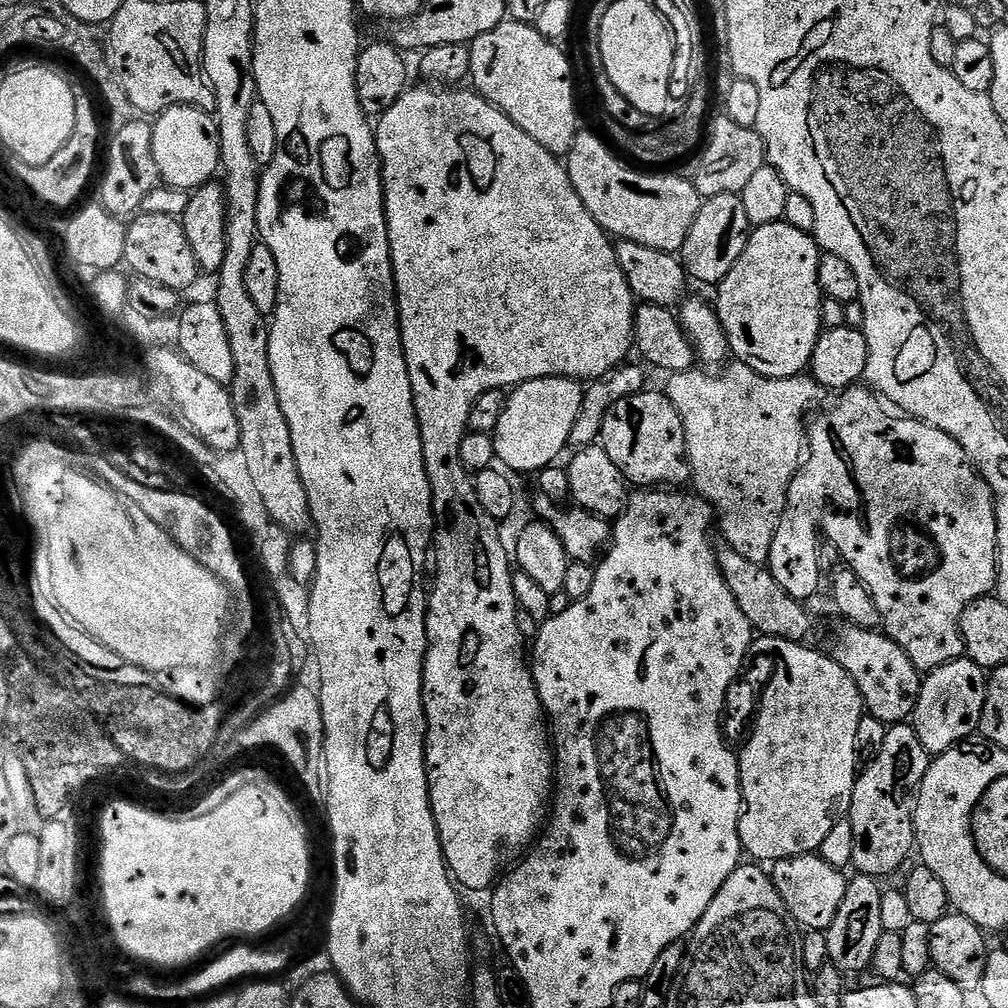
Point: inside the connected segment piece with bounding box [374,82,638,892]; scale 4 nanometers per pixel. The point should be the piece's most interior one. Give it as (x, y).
(502, 276)

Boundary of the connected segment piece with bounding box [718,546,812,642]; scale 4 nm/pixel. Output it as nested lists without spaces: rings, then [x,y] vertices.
[[[724,546],[718,552],[720,558],[720,569],[722,570],[738,606],[742,606],[742,614],[752,624],[753,629],[760,636],[777,636],[783,640],[795,640],[797,642],[807,641],[808,631],[812,628],[812,616],[807,612],[805,605],[796,600],[772,577],[772,569],[750,562],[750,558],[742,558],[738,550]]]

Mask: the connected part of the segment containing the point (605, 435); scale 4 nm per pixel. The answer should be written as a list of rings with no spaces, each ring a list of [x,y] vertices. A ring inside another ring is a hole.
[[[663,391],[625,395],[606,414],[598,443],[606,450],[606,454],[610,454],[610,462],[618,466],[629,485],[645,489],[689,483],[686,430],[674,402],[670,402]]]

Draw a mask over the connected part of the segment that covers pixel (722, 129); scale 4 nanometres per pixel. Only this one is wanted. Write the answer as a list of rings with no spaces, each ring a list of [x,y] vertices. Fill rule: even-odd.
[[[723,114],[717,116],[717,120],[713,119],[707,129],[706,143],[699,153],[700,173],[694,176],[696,189],[704,198],[731,192],[741,193],[746,182],[750,182],[750,178],[754,178],[758,170],[766,167],[764,139],[760,137],[759,132],[755,128],[740,126],[738,122]]]

